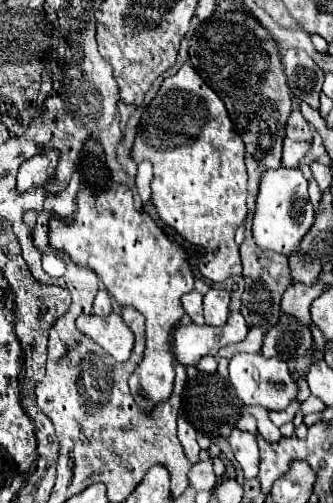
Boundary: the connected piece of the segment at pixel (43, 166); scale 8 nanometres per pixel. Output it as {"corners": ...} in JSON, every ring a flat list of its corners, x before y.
{"corners":[[44,150,34,158,26,160,18,170,16,178,18,192,24,194,34,186,44,188,46,184,50,184,50,180,54,180,56,166,58,166,58,150]]}

